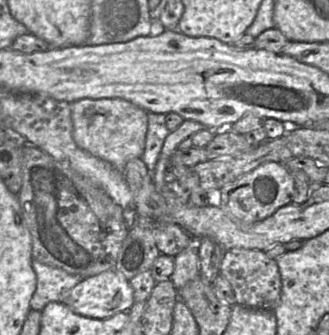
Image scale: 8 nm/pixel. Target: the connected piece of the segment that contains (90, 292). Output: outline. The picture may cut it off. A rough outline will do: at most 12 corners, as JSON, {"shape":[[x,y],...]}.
{"shape":[[111,269],[83,279],[63,303],[81,316],[129,311],[129,280]]}

